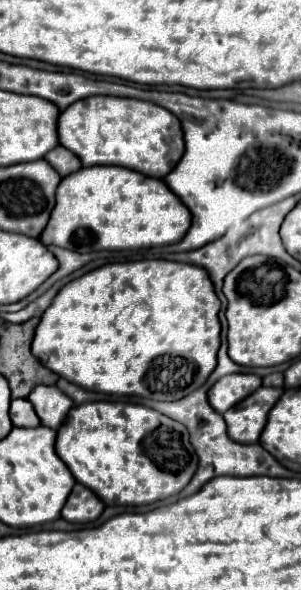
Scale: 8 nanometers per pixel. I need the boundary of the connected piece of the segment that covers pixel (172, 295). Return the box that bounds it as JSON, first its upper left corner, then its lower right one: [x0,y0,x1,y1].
[32,259,220,401]

